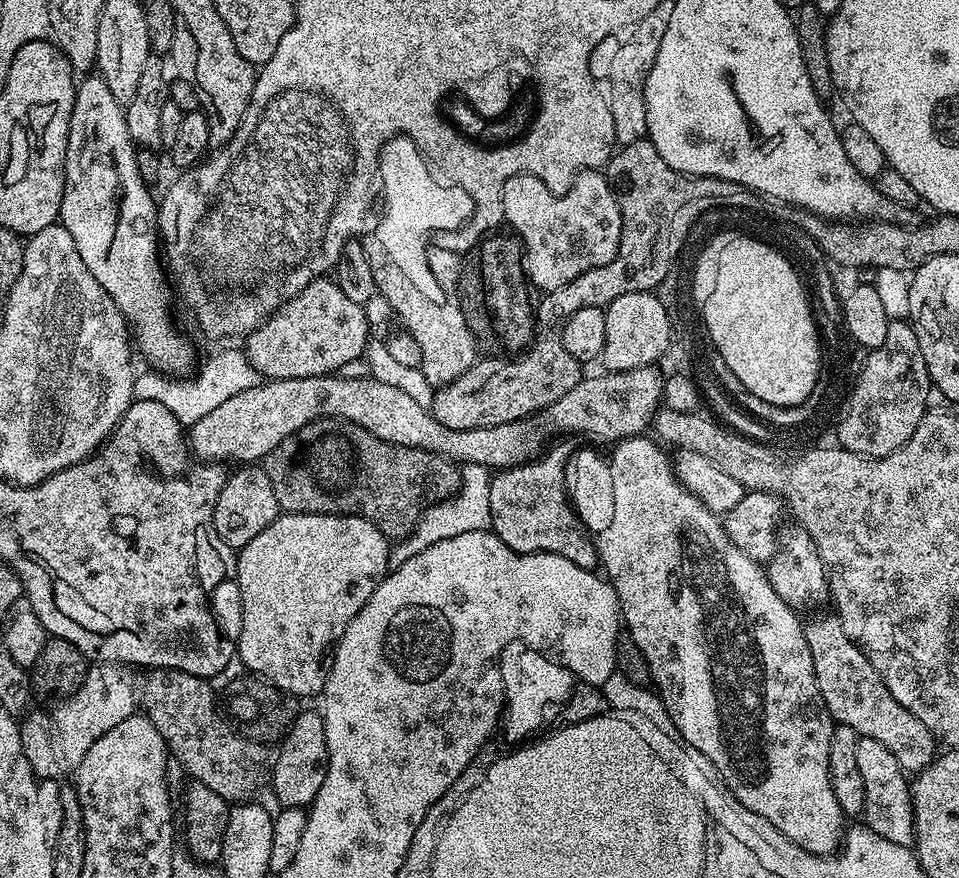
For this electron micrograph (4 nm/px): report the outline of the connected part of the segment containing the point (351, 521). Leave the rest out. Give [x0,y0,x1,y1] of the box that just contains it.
[234,512,390,698]

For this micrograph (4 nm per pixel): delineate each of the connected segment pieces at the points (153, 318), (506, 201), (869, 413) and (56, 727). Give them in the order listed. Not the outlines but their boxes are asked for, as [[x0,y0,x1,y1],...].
[[59,74,197,378],[502,170,622,293],[839,320,930,456],[51,663,138,770]]

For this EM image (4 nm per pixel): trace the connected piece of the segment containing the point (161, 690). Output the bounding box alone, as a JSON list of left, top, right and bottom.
[142,668,270,801]

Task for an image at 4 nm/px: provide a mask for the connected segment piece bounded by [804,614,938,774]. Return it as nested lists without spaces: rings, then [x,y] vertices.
[[[834,614],[816,616],[812,621],[804,624],[806,646],[810,646],[810,658],[814,658],[814,674],[818,682],[818,690],[822,694],[824,704],[828,707],[836,724],[845,724],[854,730],[856,735],[874,738],[874,742],[882,742],[894,758],[898,758],[898,766],[904,768],[905,773],[915,774],[930,766],[938,755],[938,741],[932,731],[882,682],[878,670],[866,658],[866,654],[842,630],[842,622]]]

